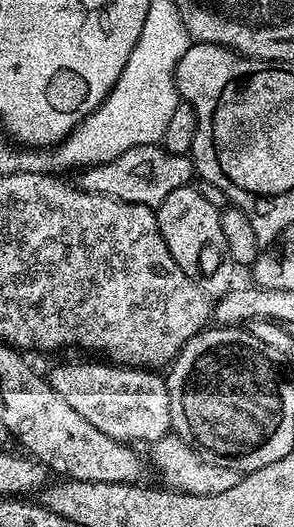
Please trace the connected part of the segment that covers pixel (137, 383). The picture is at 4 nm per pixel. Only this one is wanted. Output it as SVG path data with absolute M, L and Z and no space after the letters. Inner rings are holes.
M94 360L98 362L62 362L59 366L54 366L48 373L48 381L52 388L56 388L56 392L60 397L71 406L75 412L80 412L80 416L84 416L84 420L88 420L88 424L92 424L96 428L100 428L100 432L104 432L110 438L116 438L119 442L127 444L139 444L138 442L150 442L149 444L157 444L165 434L171 433L170 424L170 397L168 396L168 388L166 387L166 379L161 373L136 366L120 366L111 364L106 360Z

